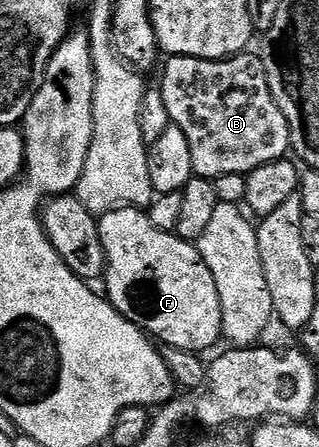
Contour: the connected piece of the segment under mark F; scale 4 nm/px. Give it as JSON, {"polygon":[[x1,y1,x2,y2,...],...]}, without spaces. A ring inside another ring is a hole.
{"polygon":[[133,205,110,209,98,218,98,222,101,247,107,256,105,296,121,316,129,319,156,342,180,348,181,351,203,355,206,349,213,348,221,341,221,295,217,295,217,283,213,283,209,267,205,267,198,248,192,242,153,227,146,212]]}

